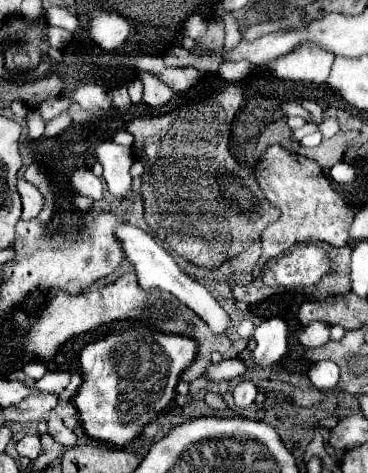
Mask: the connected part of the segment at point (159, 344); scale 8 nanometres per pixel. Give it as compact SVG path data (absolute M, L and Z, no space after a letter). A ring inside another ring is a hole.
M147 327L117 331L107 335L107 339L87 343L79 353L79 371L83 383L73 399L85 433L93 439L107 441L115 447L123 447L135 437L139 437L143 433L143 427L151 423L153 417L161 413L167 407L167 403L175 397L175 387L179 383L179 377L193 363L195 353L197 353L197 345L189 337L167 335L163 331L147 329Z

